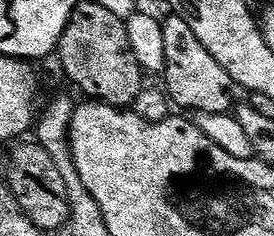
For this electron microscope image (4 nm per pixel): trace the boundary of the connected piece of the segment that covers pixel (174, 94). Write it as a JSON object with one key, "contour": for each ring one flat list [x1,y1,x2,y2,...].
{"contour":[[170,17,162,19,165,36,165,64,167,65,165,71,167,97,178,109,180,106,183,109,180,111,183,112,195,110,196,115,228,113,232,109,230,106,233,83,225,72,225,68,221,68,221,64,217,64,217,60,213,60,213,56,205,52,205,44,201,44,201,40,193,36,193,28,189,28,189,24,185,24,183,18]]}

